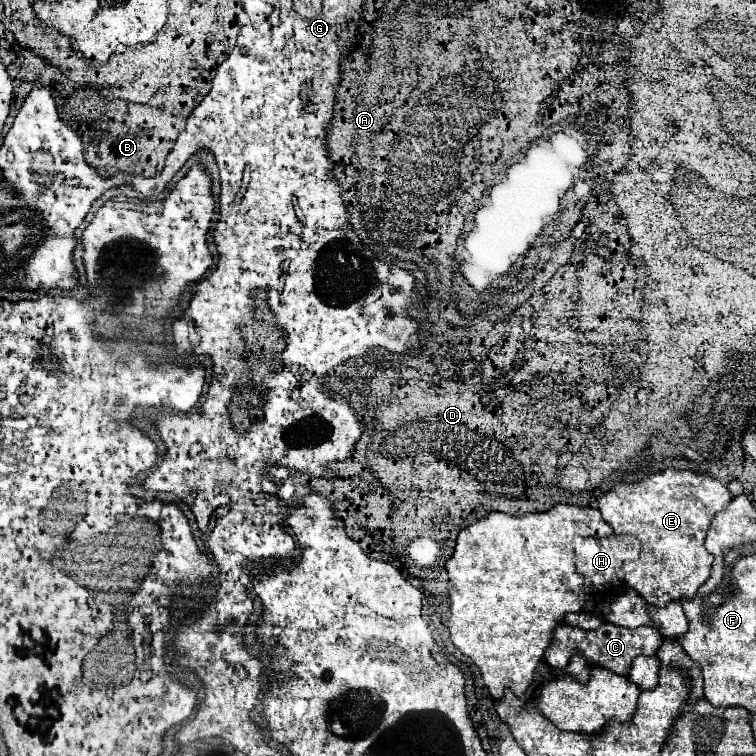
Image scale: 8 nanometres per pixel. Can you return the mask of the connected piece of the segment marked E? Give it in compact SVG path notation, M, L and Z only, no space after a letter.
M666 469L662 473L650 475L642 479L640 483L618 483L614 489L598 497L598 509L602 513L602 519L620 535L632 535L642 543L642 553L638 561L632 561L624 565L624 581L636 589L646 603L664 607L668 601L678 601L682 597L696 595L698 587L708 579L708 573L712 569L712 553L704 547L706 531L716 517L716 513L724 511L726 505L732 501L732 495L728 487L714 477L698 475L692 471L678 471L678 469Z

